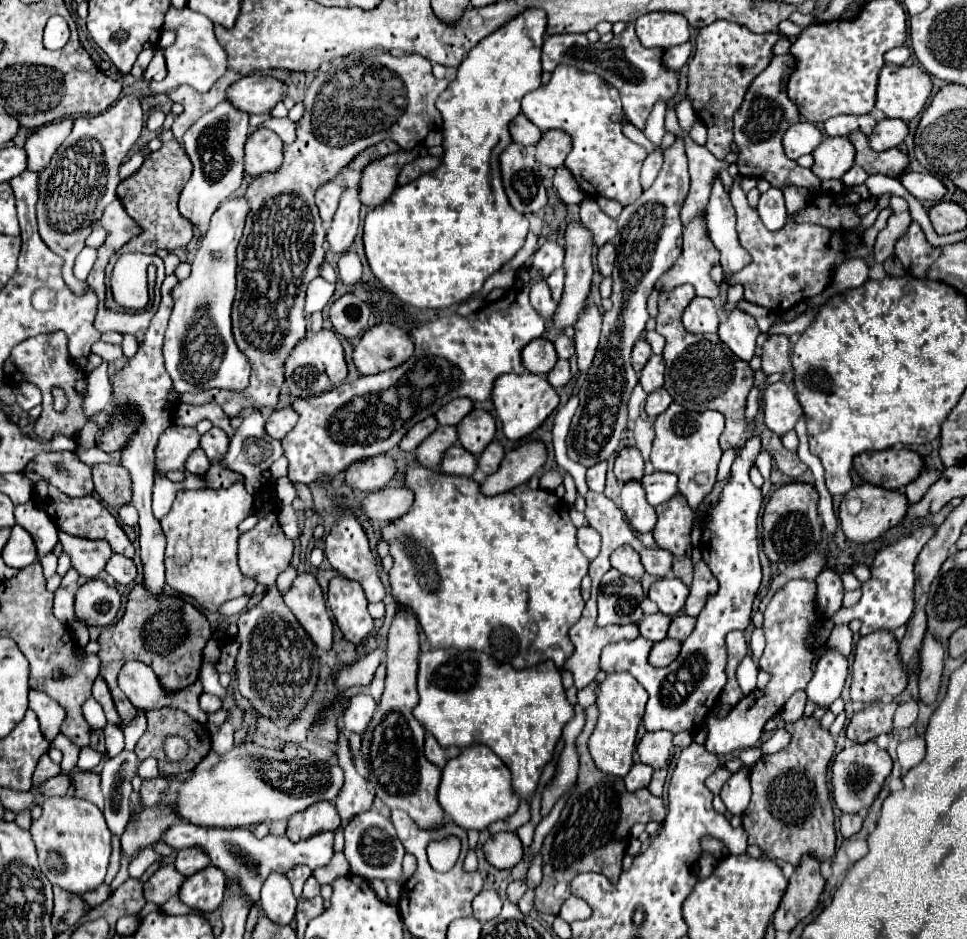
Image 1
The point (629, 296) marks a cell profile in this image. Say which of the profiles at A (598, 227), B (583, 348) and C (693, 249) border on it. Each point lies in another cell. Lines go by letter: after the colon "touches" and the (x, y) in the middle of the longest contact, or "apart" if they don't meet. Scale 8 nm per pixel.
A: touches (616, 230)
B: touches (597, 345)
C: touches (674, 260)

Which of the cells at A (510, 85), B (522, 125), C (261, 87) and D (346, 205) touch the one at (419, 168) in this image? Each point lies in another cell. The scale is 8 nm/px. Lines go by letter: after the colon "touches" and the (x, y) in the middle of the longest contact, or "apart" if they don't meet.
A: touches (421, 175)
B: apart
C: apart
D: apart

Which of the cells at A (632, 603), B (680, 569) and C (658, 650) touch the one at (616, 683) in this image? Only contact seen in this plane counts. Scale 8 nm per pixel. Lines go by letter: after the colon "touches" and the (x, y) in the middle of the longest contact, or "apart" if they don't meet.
A: apart
B: apart
C: apart

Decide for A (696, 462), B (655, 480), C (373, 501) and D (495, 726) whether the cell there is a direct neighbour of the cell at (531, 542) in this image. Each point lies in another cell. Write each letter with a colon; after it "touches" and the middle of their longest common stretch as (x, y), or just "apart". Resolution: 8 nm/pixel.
A: apart
B: apart
C: touches (410, 506)
D: touches (496, 658)

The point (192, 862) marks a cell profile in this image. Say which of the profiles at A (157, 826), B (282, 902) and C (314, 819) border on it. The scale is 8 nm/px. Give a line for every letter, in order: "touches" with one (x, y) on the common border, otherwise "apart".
A: apart
B: apart
C: apart

